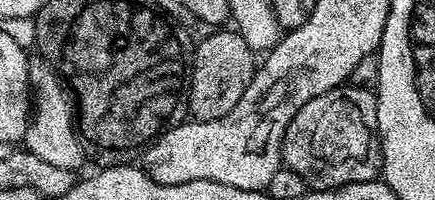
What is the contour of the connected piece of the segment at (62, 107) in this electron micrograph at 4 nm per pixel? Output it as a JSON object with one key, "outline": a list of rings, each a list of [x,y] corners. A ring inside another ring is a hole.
{"outline":[[[36,57],[28,65],[28,86],[30,88],[30,118],[28,132],[22,140],[23,146],[30,153],[34,153],[34,157],[42,157],[42,161],[46,161],[49,165],[59,165],[62,169],[79,172],[80,166],[86,163],[84,143],[74,122],[73,100],[61,76],[52,70],[49,60]]]}

